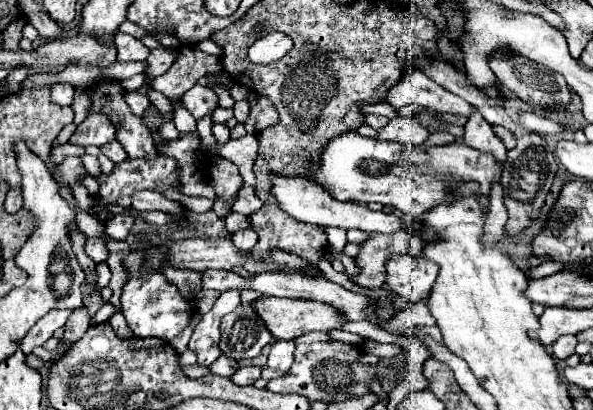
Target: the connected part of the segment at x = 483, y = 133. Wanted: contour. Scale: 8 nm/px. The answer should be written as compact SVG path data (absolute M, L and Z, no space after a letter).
M475 111L475 115L469 117L469 121L465 125L463 141L469 147L475 147L475 149L485 151L485 153L493 153L499 161L505 161L505 157L507 157L507 149L505 149L503 141L499 141L495 137L493 127L481 117L479 111Z

